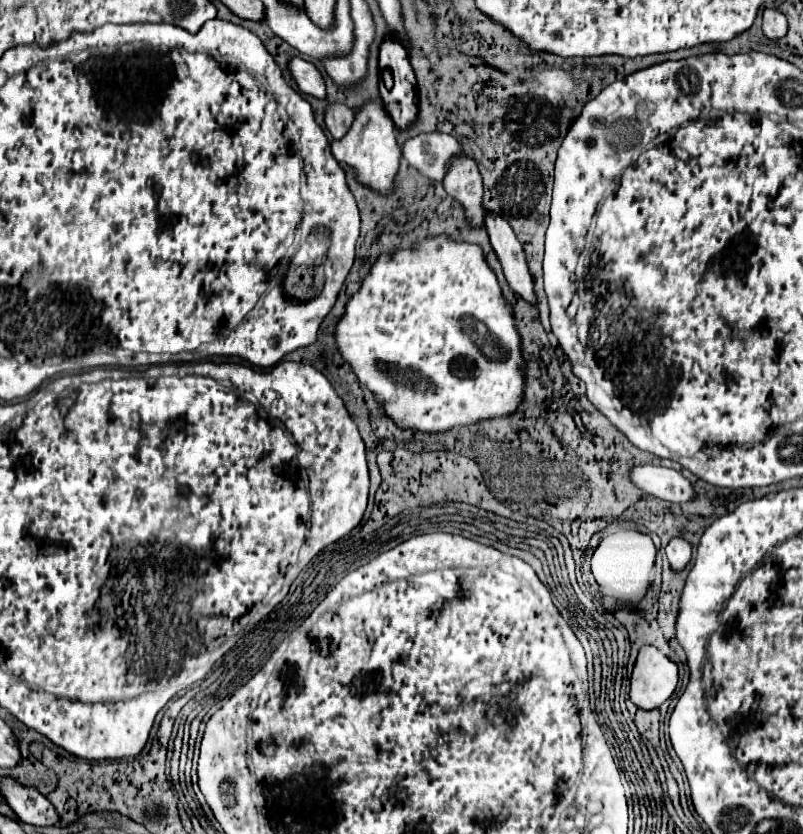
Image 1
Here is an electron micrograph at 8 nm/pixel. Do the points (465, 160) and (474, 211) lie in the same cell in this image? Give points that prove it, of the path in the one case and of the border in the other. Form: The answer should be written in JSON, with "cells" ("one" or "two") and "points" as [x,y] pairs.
{"cells":"one","points":[[464,195]]}

